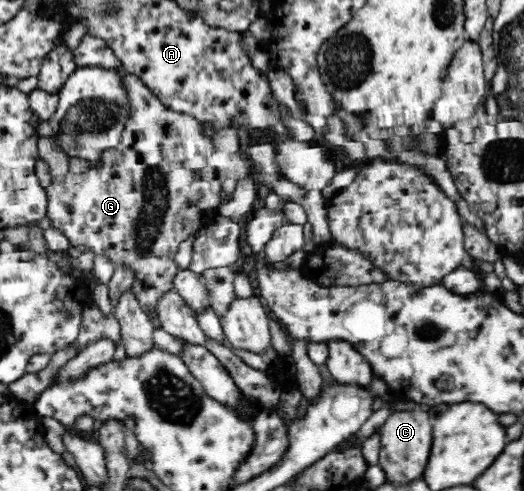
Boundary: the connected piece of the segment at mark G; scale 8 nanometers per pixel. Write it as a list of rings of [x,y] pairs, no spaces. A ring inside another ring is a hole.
[[[85,35],[78,48],[74,50],[73,54],[78,68],[99,67],[103,70],[115,71],[115,73],[120,76],[122,87],[124,88],[128,102],[128,119],[126,125],[123,127],[120,141],[114,146],[115,150],[120,152],[120,157],[117,153],[114,154],[108,151],[100,152],[93,156],[93,164],[99,168],[99,172],[101,172],[103,180],[81,180],[81,178],[77,178],[77,174],[67,171],[65,174],[55,176],[55,178],[53,178],[53,182],[51,181],[51,184],[45,187],[45,192],[47,195],[46,217],[50,226],[53,226],[53,228],[57,228],[57,230],[63,232],[63,234],[67,237],[70,246],[85,246],[93,254],[101,254],[105,256],[105,258],[107,258],[107,260],[109,260],[109,262],[111,262],[114,267],[119,266],[120,264],[120,266],[126,266],[129,270],[131,270],[131,272],[134,274],[134,279],[130,286],[130,292],[132,292],[135,300],[139,303],[140,309],[145,314],[150,316],[150,318],[155,318],[155,316],[158,316],[157,306],[159,306],[159,300],[161,300],[161,298],[163,298],[163,296],[165,296],[169,290],[174,288],[173,280],[175,276],[177,276],[179,268],[173,258],[175,258],[175,254],[177,250],[179,250],[181,242],[185,242],[185,240],[195,237],[199,230],[209,224],[210,215],[217,215],[216,210],[222,202],[219,194],[223,192],[223,182],[225,182],[225,180],[229,180],[229,178],[231,178],[231,180],[243,180],[243,178],[251,178],[256,187],[263,186],[263,188],[267,188],[267,190],[273,192],[273,194],[276,194],[281,199],[299,204],[306,212],[306,221],[312,226],[312,239],[314,242],[319,244],[333,239],[327,218],[328,200],[325,200],[323,197],[321,197],[321,190],[307,190],[297,186],[295,183],[289,182],[287,179],[284,179],[277,173],[261,172],[257,170],[252,160],[241,158],[239,152],[217,152],[217,149],[215,149],[215,140],[219,137],[205,135],[202,131],[202,123],[200,123],[196,118],[193,118],[191,115],[168,110],[166,106],[163,106],[163,103],[159,100],[159,98],[157,98],[155,94],[153,94],[151,90],[145,86],[145,83],[143,83],[143,81],[141,81],[137,75],[126,71],[126,68],[123,67],[123,64],[119,61],[119,58],[115,57],[115,53],[106,45],[104,40],[99,40],[99,38],[93,38],[92,36]]]

